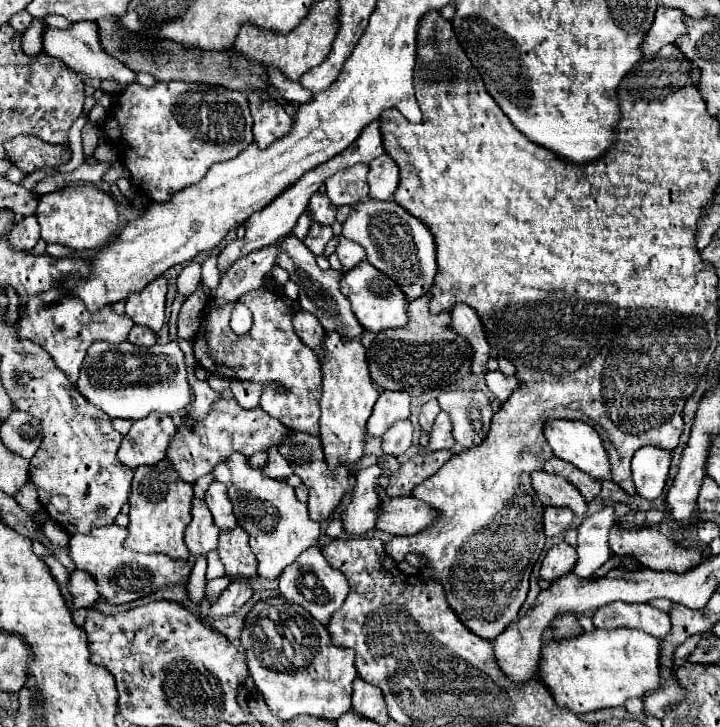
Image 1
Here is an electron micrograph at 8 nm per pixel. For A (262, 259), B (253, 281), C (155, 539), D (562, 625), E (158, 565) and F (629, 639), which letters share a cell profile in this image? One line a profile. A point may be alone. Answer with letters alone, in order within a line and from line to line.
A B
C
D
E
F

